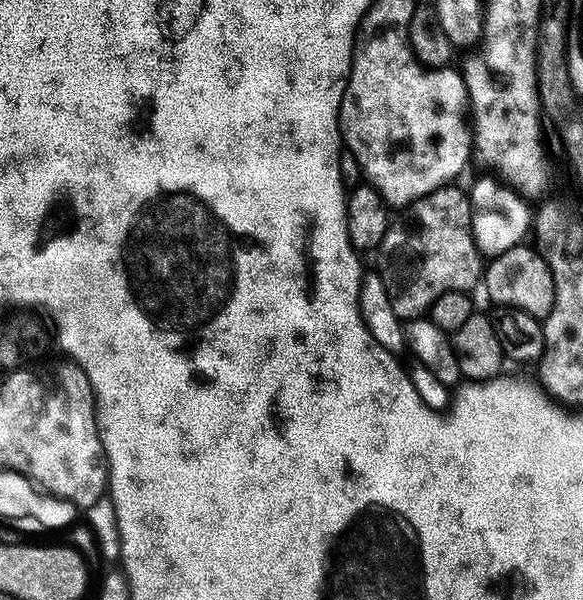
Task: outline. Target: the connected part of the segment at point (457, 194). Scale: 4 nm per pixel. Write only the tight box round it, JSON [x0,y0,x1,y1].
[378,186,486,322]

